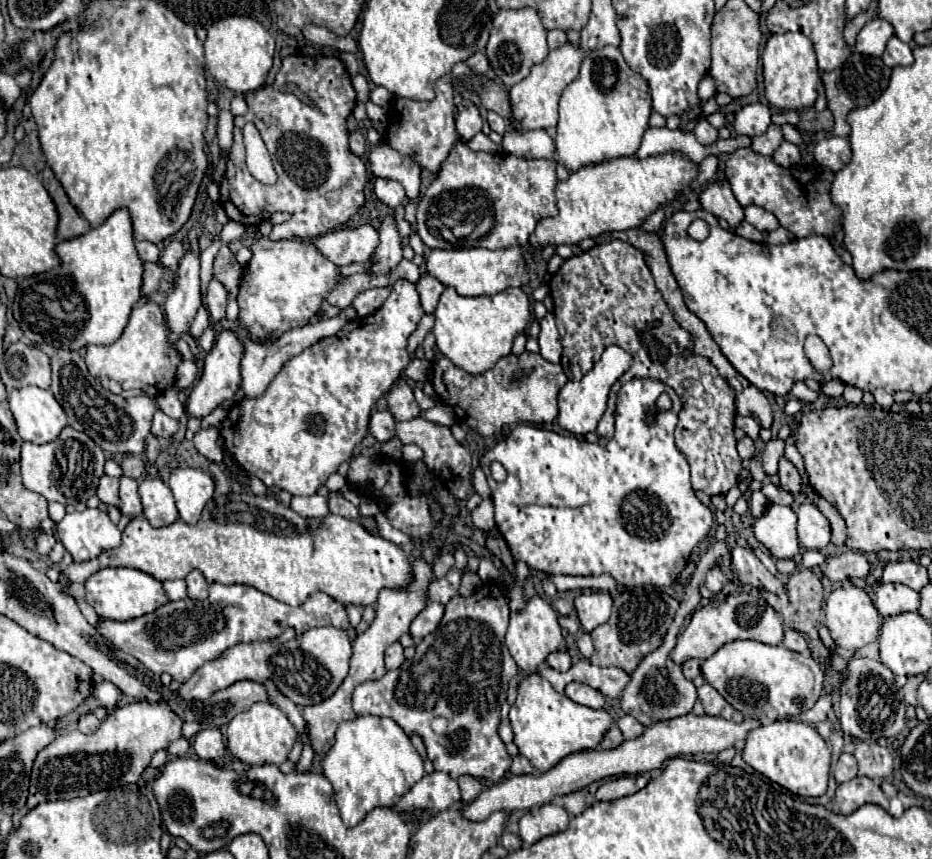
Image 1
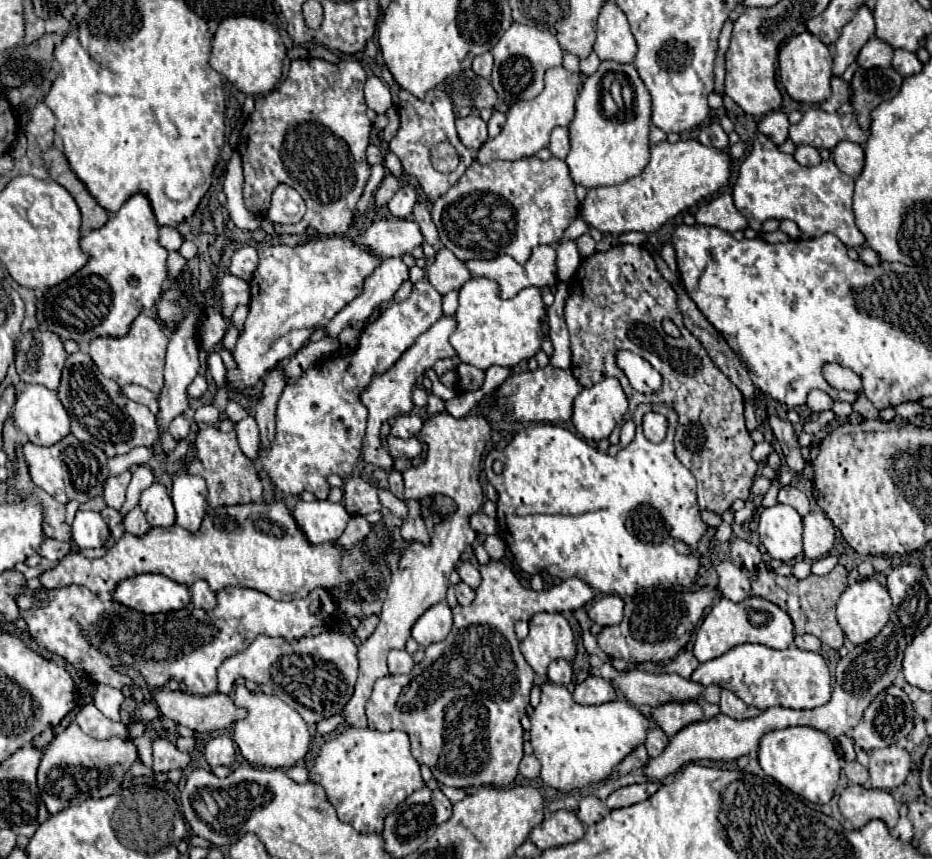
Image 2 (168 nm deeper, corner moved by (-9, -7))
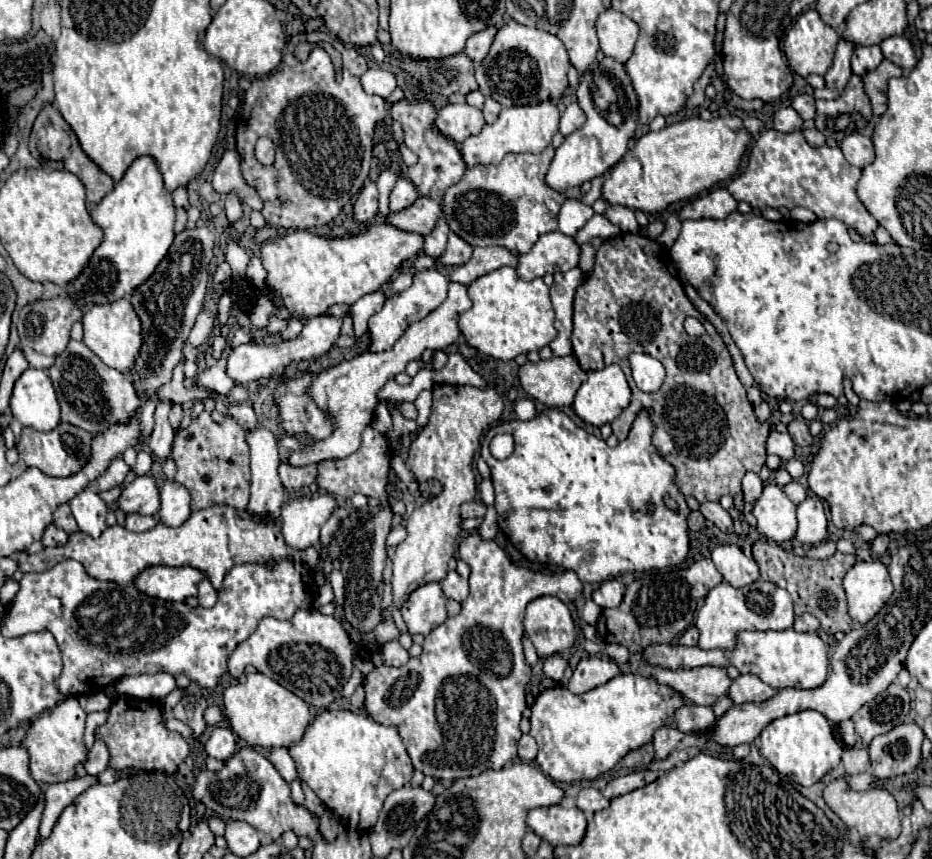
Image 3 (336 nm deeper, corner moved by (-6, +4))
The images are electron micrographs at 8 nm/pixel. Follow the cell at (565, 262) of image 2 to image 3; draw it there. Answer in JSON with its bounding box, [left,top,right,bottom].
[558,199,594,237]

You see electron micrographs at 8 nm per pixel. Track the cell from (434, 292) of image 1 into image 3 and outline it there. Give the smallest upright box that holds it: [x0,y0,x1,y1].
[436,233,472,267]

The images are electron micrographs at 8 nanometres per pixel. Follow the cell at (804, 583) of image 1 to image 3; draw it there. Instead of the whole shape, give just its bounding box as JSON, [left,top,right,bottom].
[752,541,856,635]

